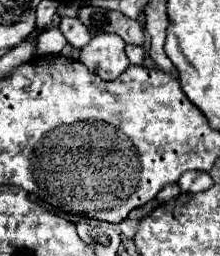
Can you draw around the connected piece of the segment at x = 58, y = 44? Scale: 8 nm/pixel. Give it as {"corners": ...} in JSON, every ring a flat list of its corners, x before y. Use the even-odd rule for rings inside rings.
{"corners":[[57,29,43,31,39,35,37,55,53,55,53,53,59,53,65,45,67,45,67,39,61,35,61,31,57,31]]}

